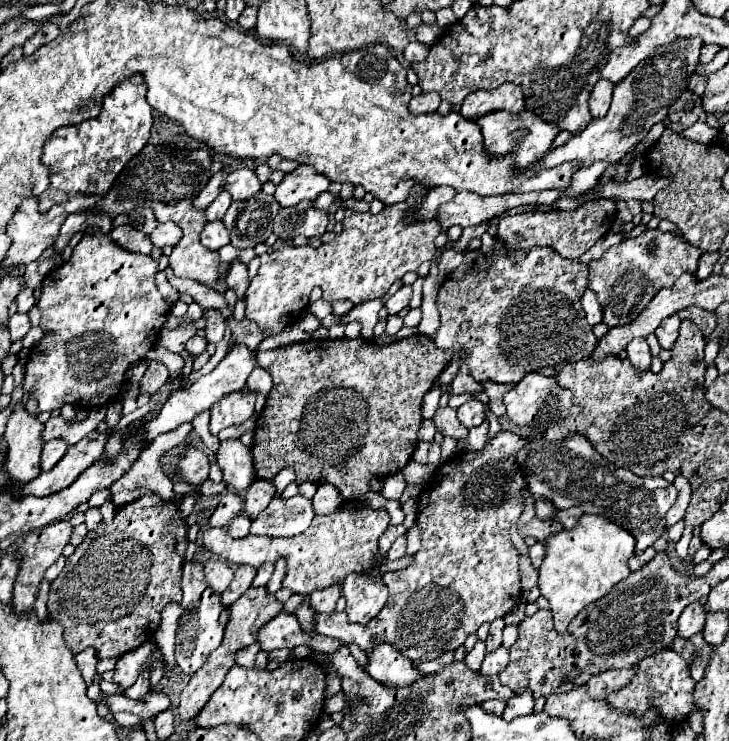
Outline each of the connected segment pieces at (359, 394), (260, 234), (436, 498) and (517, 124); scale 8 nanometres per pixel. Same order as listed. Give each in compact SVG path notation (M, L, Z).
M411 335L389 345L359 339L323 339L293 343L273 351L257 351L259 365L273 377L273 391L257 419L253 437L253 465L259 479L271 481L281 469L293 467L297 483L331 483L345 499L361 499L369 491L371 477L401 471L415 447L421 427L423 395L451 361L451 349L439 349L427 335Z
M263 191L247 201L233 201L223 217L223 223L231 235L231 245L237 249L247 249L265 243L273 231L277 211L279 203L273 195L265 195Z
M501 431L497 433L481 451L475 451L475 453L457 453L455 459L449 459L445 463L441 463L437 467L435 473L439 475L433 475L429 479L429 483L423 487L421 495L419 495L419 501L417 501L417 527L421 529L421 549L415 553L413 561L405 567L405 569L399 569L399 571L393 571L393 573L385 573L383 575L383 583L389 587L389 599L385 603L385 607L379 611L379 615L375 619L371 619L369 625L357 625L357 623L347 623L347 615L345 611L333 611L333 613L317 613L313 617L315 621L315 633L319 635L327 635L327 637L335 637L343 643L355 643L359 645L365 653L369 653L375 645L387 641L391 643L393 647L397 647L405 657L409 657L411 661L433 661L437 659L439 655L443 655L445 651L455 651L457 647L461 647L465 643L465 639L471 635L471 633L477 633L477 629L483 625L483 623L491 623L499 617L505 617L517 603L519 603L519 597L521 597L521 577L519 577L519 551L513 547L511 543L511 537L509 537L509 527L521 517L523 513L523 489L527 489L527 483L525 483L525 477L521 473L521 469L517 467L515 463L515 453L525 445L525 439L515 435L515 433L509 433L509 431Z
M523 109L519 113L513 113L513 115L507 113L507 111L495 111L491 115L483 115L481 119L477 119L477 123L483 129L485 149L489 151L489 155L499 157L499 155L513 153L515 155L515 165L521 167L521 169L539 161L549 149L553 149L553 139L561 131L553 123L547 123L547 121L539 119L535 113L531 113L527 109Z

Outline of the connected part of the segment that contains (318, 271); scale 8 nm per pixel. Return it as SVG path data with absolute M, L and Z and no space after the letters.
M413 187L407 201L387 205L381 213L367 217L367 213L345 211L345 231L335 241L319 249L293 247L287 241L279 251L261 255L259 273L251 279L247 289L247 319L255 321L265 337L283 331L283 327L297 321L297 313L309 305L313 287L321 287L323 299L339 301L351 299L355 305L383 297L389 287L407 271L417 271L423 261L435 257L435 237L443 231L437 221L405 223L405 211L423 199L425 189Z

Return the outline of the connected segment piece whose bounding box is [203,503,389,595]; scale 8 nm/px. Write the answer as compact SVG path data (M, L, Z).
M347 503L331 515L325 515L325 517L315 515L315 519L307 527L307 531L301 535L295 535L295 537L253 537L253 535L247 535L243 539L233 539L229 535L227 527L221 527L221 529L207 529L203 533L203 547L207 551L219 555L221 559L235 563L235 565L261 567L265 561L275 561L277 557L285 557L287 565L289 565L289 573L285 577L283 587L287 587L299 595L311 595L315 589L323 589L323 587L329 587L333 583L339 583L349 573L361 573L365 567L371 567L375 561L375 555L379 551L379 547L377 547L379 531L385 531L387 527L389 527L389 513L385 509L371 509L363 503Z

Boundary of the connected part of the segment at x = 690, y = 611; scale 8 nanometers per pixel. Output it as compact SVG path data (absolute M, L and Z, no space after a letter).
M695 601L691 605L687 605L683 609L683 615L679 617L679 623L677 623L677 631L679 631L679 637L691 637L695 633L701 633L703 625L705 625L705 607Z

